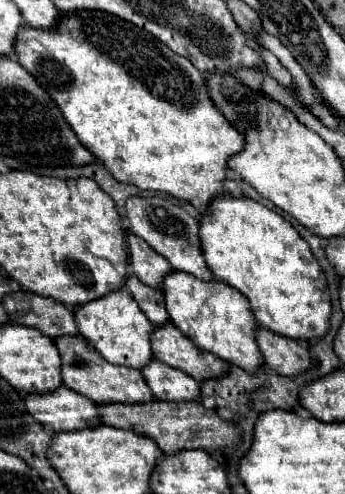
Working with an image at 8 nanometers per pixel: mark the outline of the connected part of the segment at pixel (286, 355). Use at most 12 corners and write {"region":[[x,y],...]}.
{"region":[[257,330],[265,364],[281,376],[311,368],[309,348]]}

